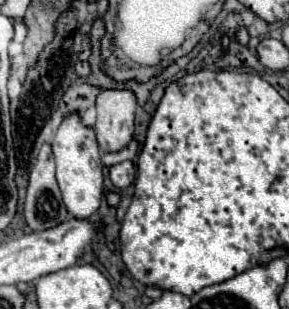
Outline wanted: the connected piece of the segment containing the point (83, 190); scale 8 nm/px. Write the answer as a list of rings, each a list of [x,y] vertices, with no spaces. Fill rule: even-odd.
[[[78,111],[66,115],[64,121],[60,123],[52,141],[52,155],[56,161],[56,179],[68,211],[78,219],[88,219],[100,207],[104,173],[102,173],[101,151],[96,143],[96,135],[90,127],[82,123]]]

